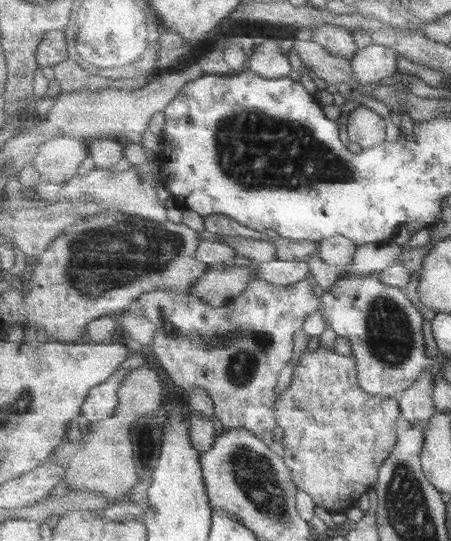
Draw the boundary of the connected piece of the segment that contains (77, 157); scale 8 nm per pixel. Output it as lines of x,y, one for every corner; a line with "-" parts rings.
55,136
41,144
32,165
42,180
65,186
79,173
80,166
89,155
85,141
71,136

